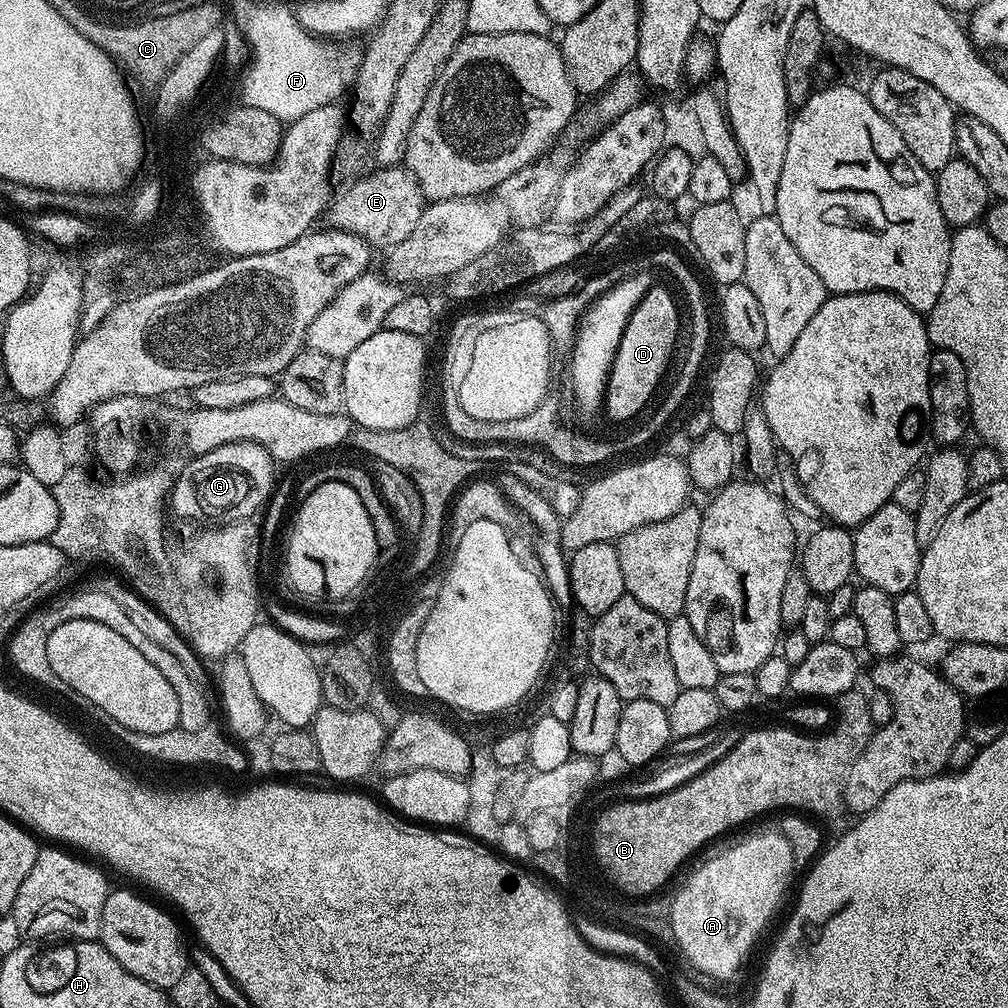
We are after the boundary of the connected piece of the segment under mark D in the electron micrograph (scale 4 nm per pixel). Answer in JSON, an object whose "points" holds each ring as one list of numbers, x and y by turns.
{"points":[[655,290,651,295,644,293,633,313,626,322,625,332,618,342,617,354,609,372,608,387,604,394,603,411,617,422,636,420,647,406,648,399,656,392,664,371,668,368,668,359,674,354,669,349,676,326,676,313,672,301,665,292]]}

